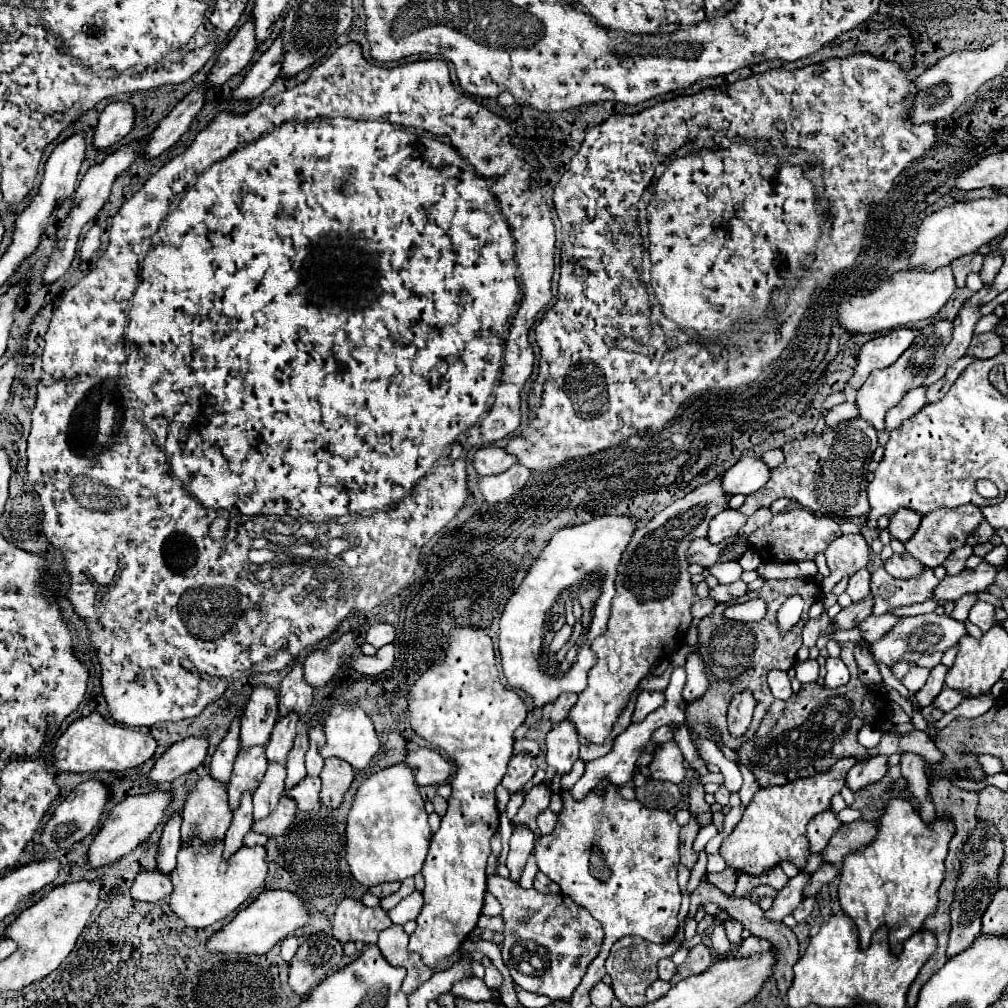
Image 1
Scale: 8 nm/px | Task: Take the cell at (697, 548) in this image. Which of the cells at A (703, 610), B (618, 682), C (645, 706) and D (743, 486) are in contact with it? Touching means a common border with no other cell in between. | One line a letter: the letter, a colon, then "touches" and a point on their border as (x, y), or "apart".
A: apart
B: touches (688, 547)
C: apart
D: apart

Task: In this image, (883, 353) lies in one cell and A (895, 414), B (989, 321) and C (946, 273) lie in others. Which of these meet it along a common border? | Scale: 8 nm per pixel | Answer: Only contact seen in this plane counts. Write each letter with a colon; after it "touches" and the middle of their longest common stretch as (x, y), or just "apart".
A: apart
B: apart
C: touches (899, 327)

